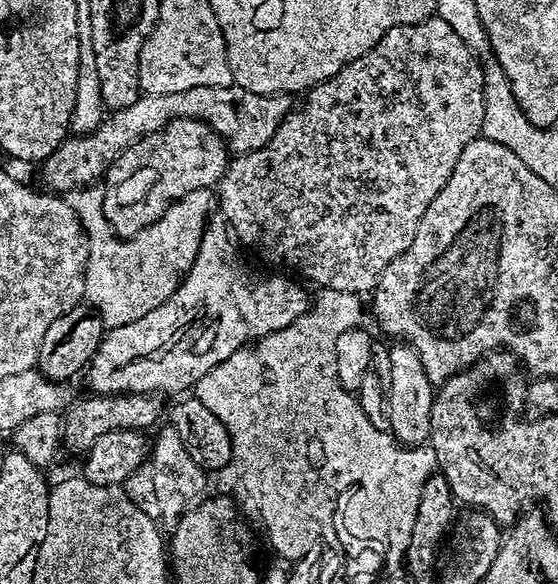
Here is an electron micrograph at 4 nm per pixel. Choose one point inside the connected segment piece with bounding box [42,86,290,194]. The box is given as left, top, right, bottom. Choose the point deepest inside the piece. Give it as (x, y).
(245, 121)

